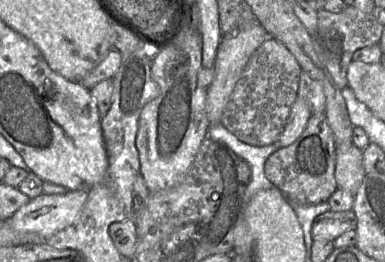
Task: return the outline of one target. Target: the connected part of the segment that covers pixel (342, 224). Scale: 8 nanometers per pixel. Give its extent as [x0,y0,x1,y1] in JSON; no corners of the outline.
[313,210,357,241]

